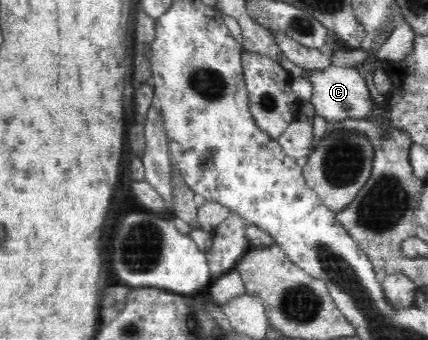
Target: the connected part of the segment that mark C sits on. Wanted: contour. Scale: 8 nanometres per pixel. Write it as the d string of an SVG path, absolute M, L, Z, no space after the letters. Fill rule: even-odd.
M280 54L279 64L293 78L301 78L303 75L311 75L311 83L313 83L312 96L310 101L315 107L316 114L325 118L329 123L335 121L343 121L346 118L367 119L369 114L373 114L375 110L375 102L367 89L367 82L363 78L363 74L355 67L347 66L329 66L325 70L302 70L296 64L290 62L287 56Z

